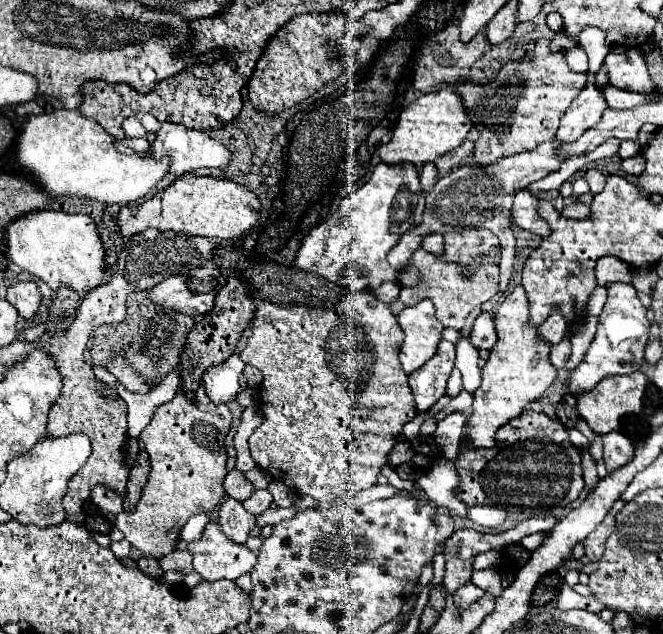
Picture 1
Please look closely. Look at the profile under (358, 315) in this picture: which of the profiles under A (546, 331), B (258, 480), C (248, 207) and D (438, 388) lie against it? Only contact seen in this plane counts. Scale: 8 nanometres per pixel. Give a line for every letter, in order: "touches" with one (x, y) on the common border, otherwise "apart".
A: apart
B: touches (266, 470)
C: apart
D: touches (412, 394)

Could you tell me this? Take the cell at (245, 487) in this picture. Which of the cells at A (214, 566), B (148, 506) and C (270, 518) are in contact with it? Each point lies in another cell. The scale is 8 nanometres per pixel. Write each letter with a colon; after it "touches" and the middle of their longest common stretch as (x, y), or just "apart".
A: apart
B: touches (223, 482)
C: apart

